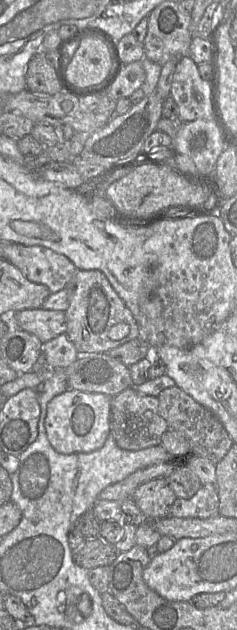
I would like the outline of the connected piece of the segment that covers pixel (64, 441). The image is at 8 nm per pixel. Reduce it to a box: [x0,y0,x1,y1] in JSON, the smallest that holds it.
[45,389,111,454]

